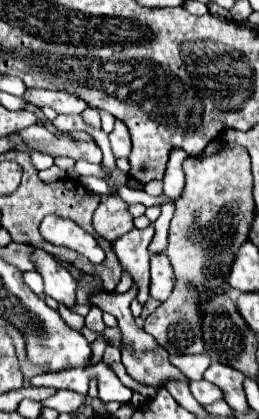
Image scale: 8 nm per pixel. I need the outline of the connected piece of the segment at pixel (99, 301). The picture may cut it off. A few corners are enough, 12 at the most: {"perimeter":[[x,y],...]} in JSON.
{"perimeter":[[130,292],[94,296],[116,316],[122,364],[140,384],[188,378],[130,312]]}

